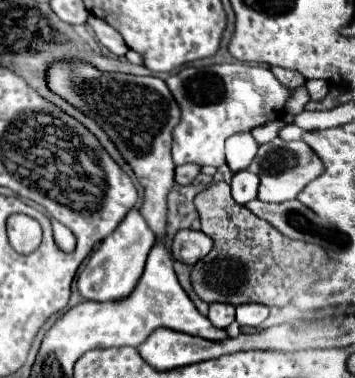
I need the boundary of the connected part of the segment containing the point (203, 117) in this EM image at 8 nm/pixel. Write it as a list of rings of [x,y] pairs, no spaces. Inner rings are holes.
[[[213,64],[213,66],[187,66],[181,72],[169,76],[167,86],[181,106],[181,122],[173,130],[173,160],[175,164],[201,164],[223,166],[223,144],[229,136],[249,132],[283,114],[285,102],[293,90],[277,82],[265,66],[249,64]]]

